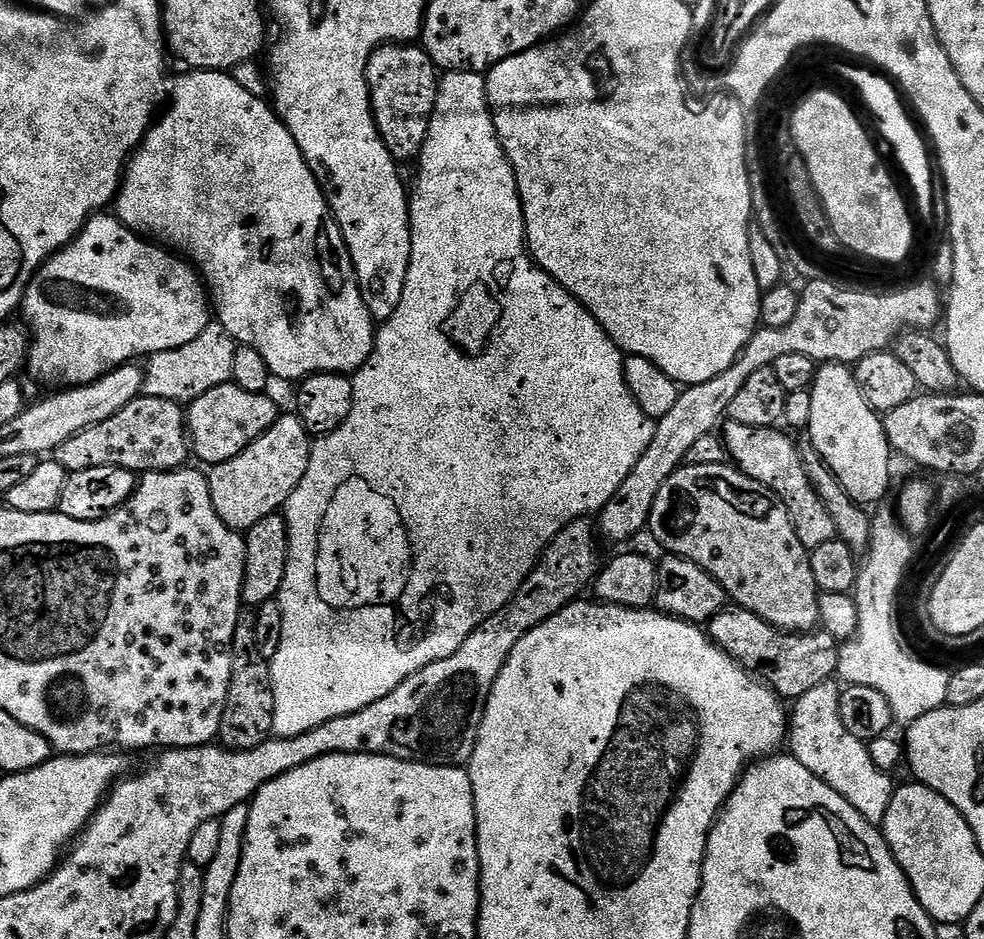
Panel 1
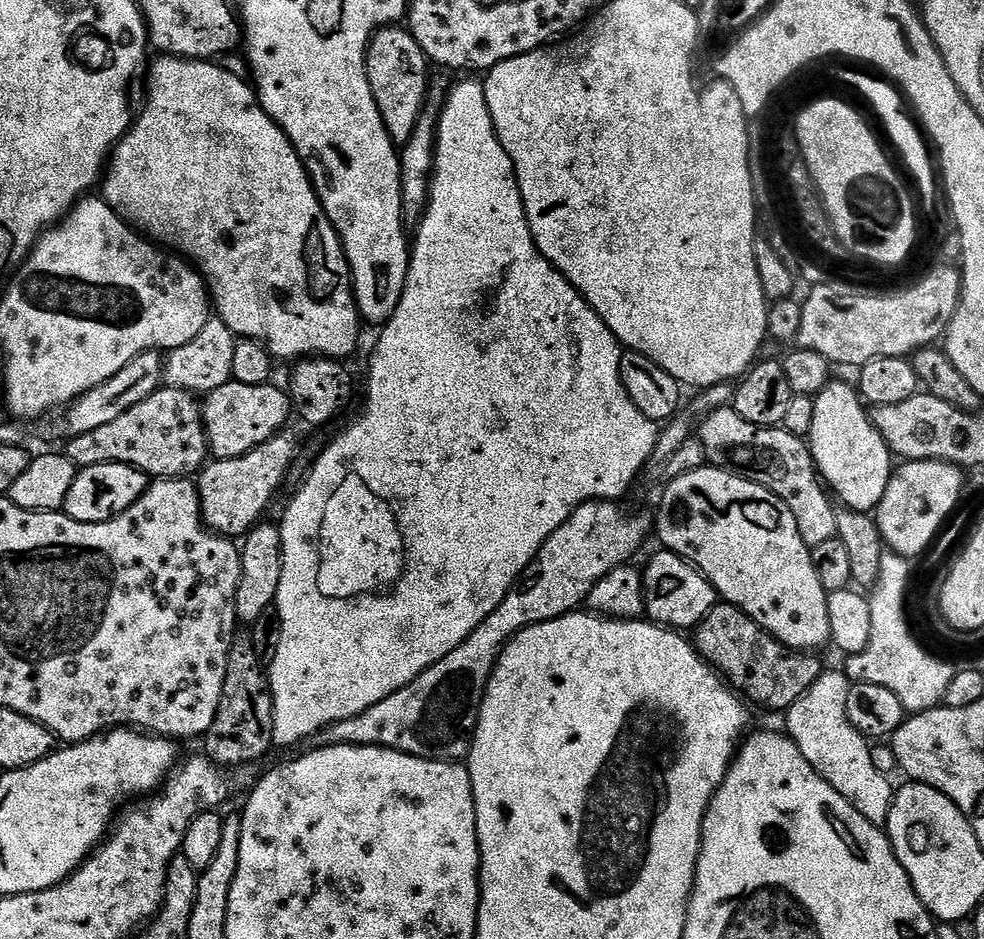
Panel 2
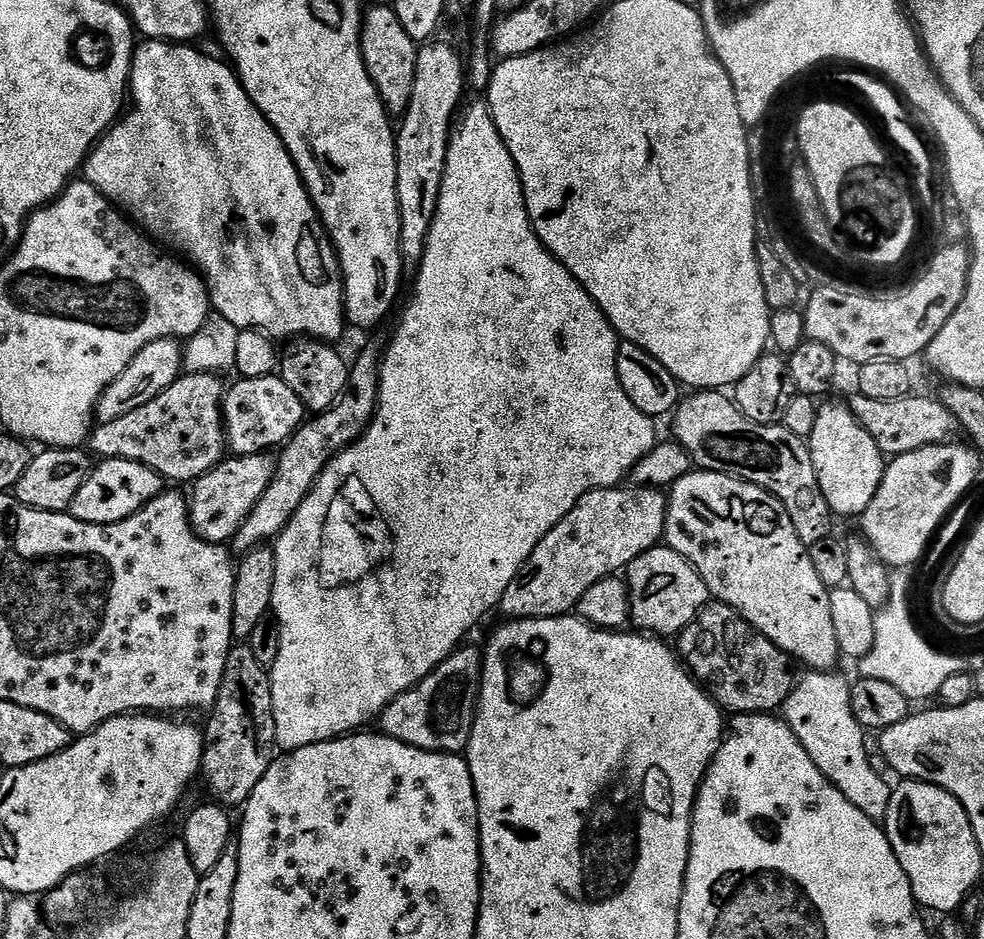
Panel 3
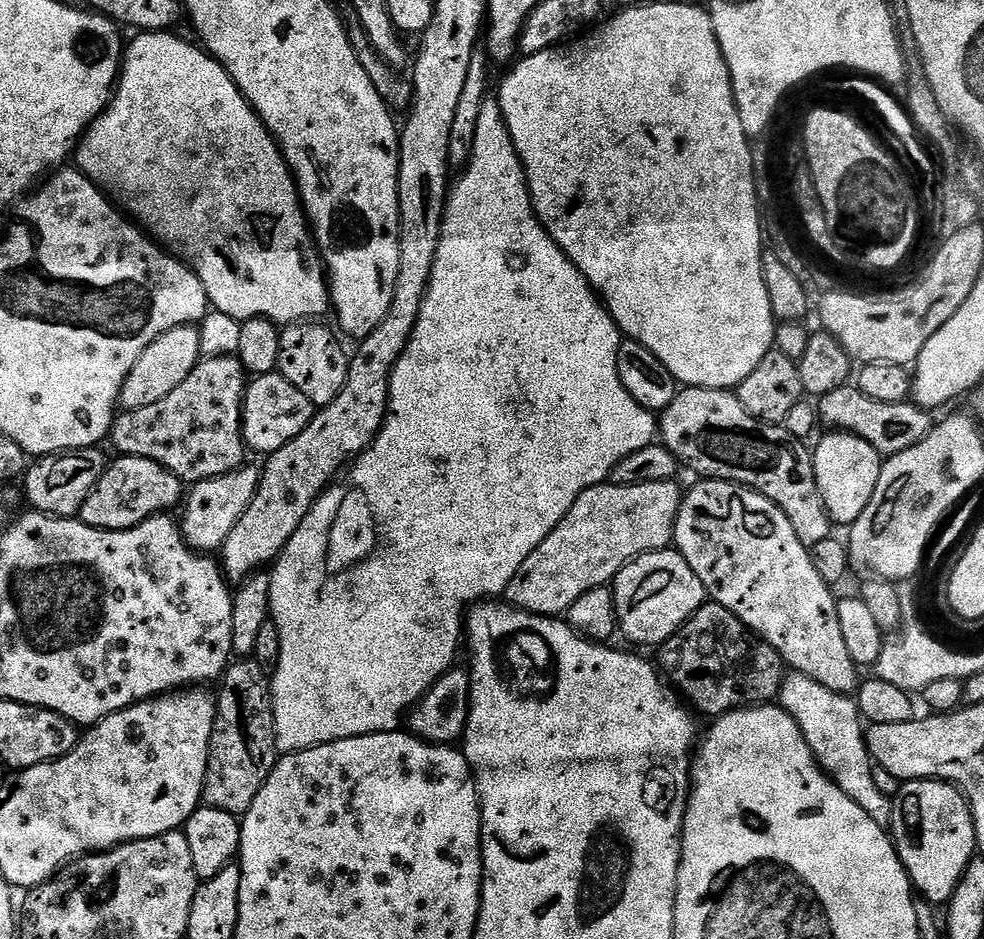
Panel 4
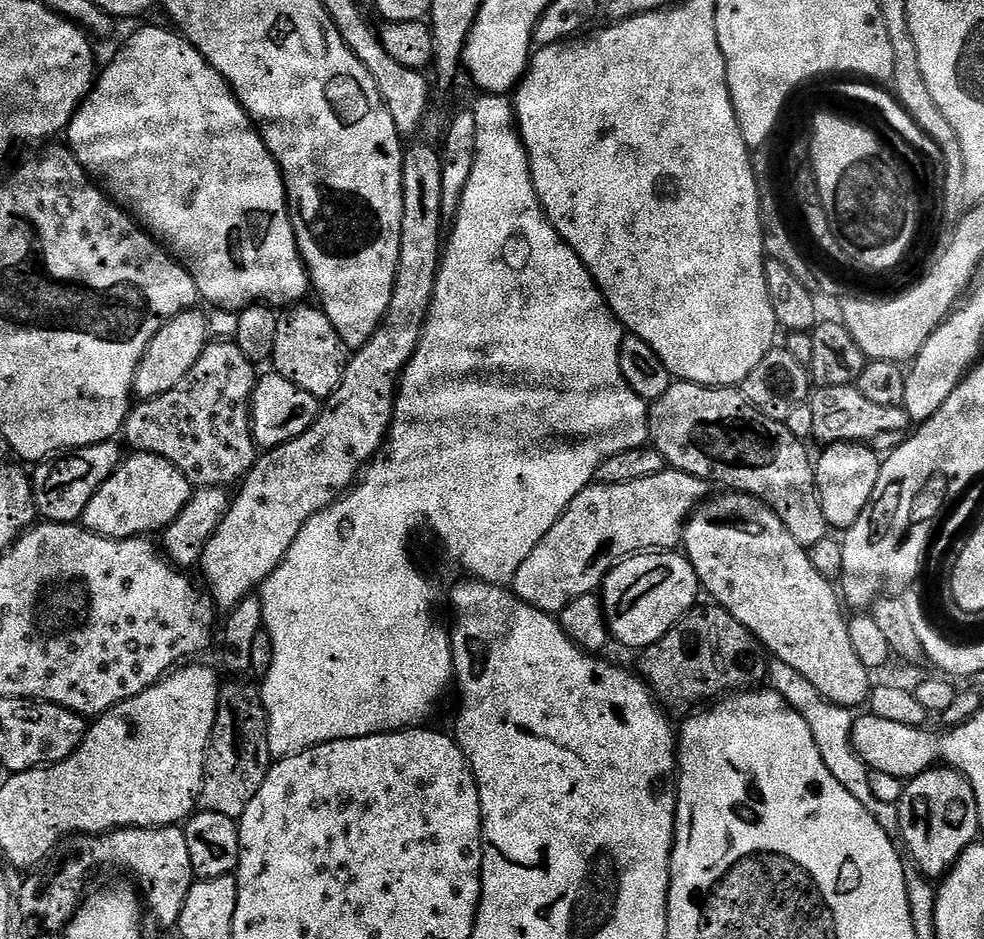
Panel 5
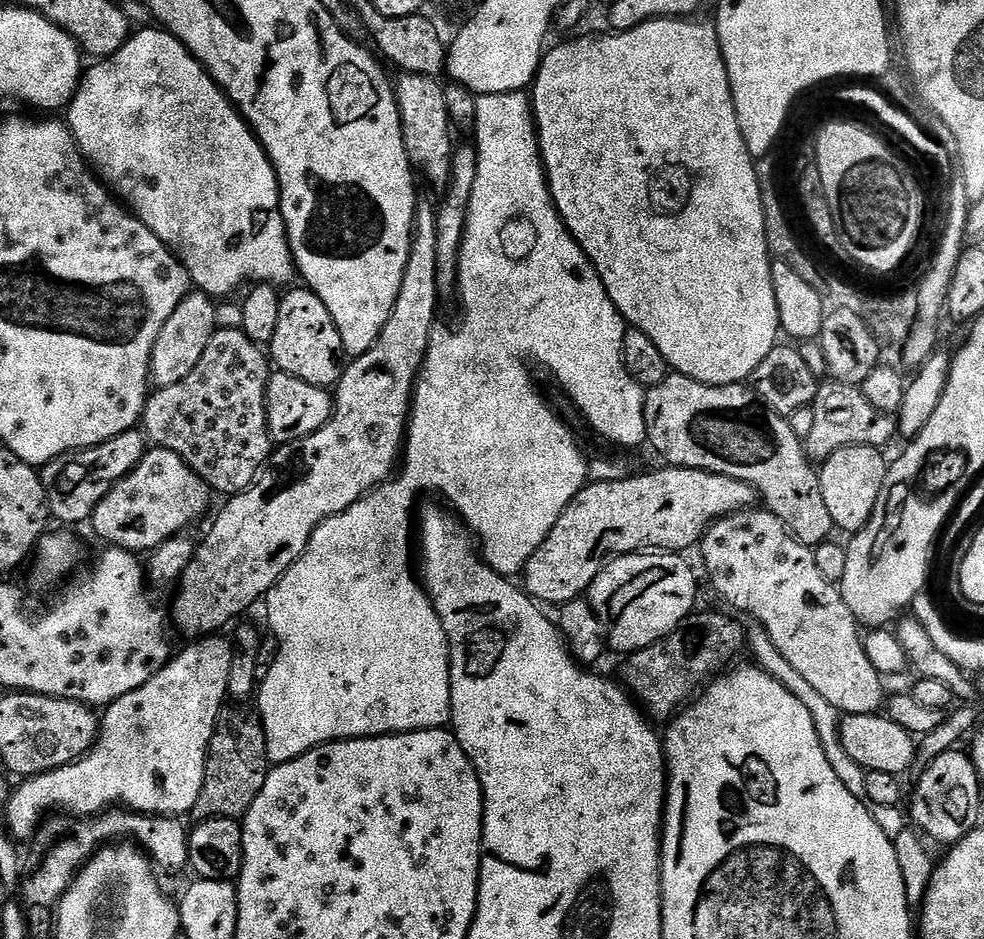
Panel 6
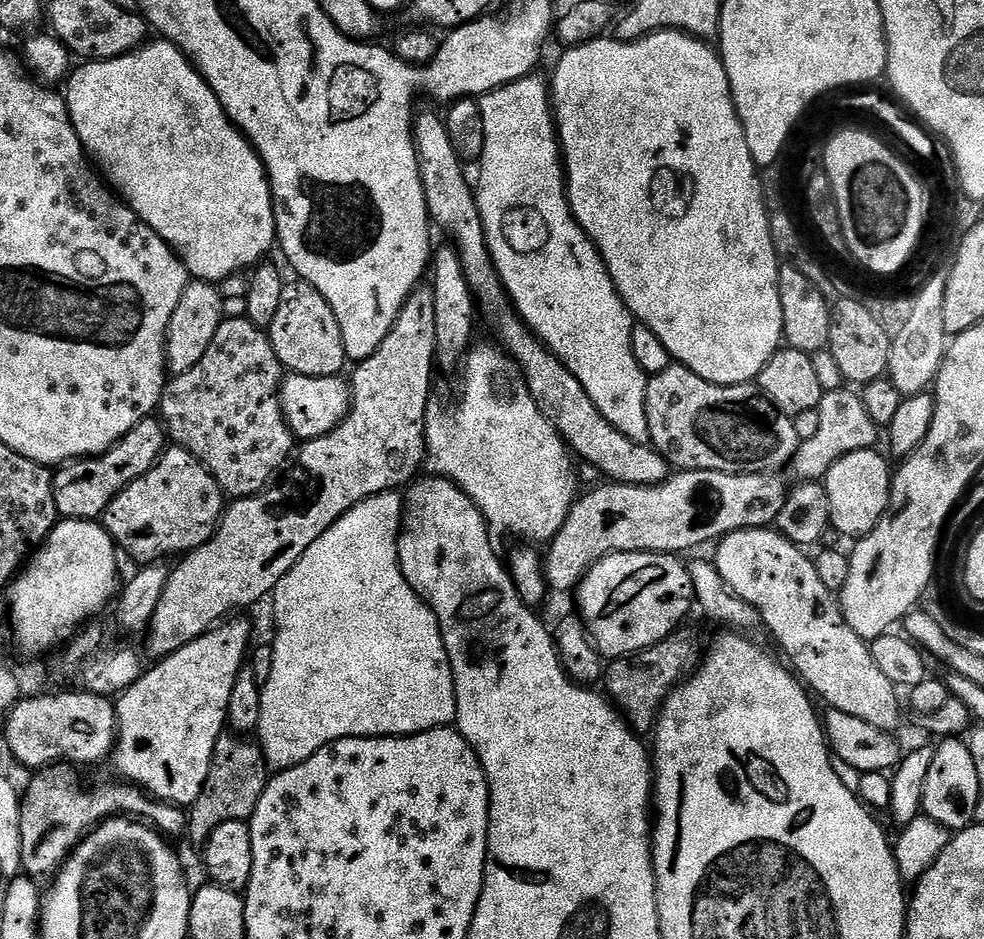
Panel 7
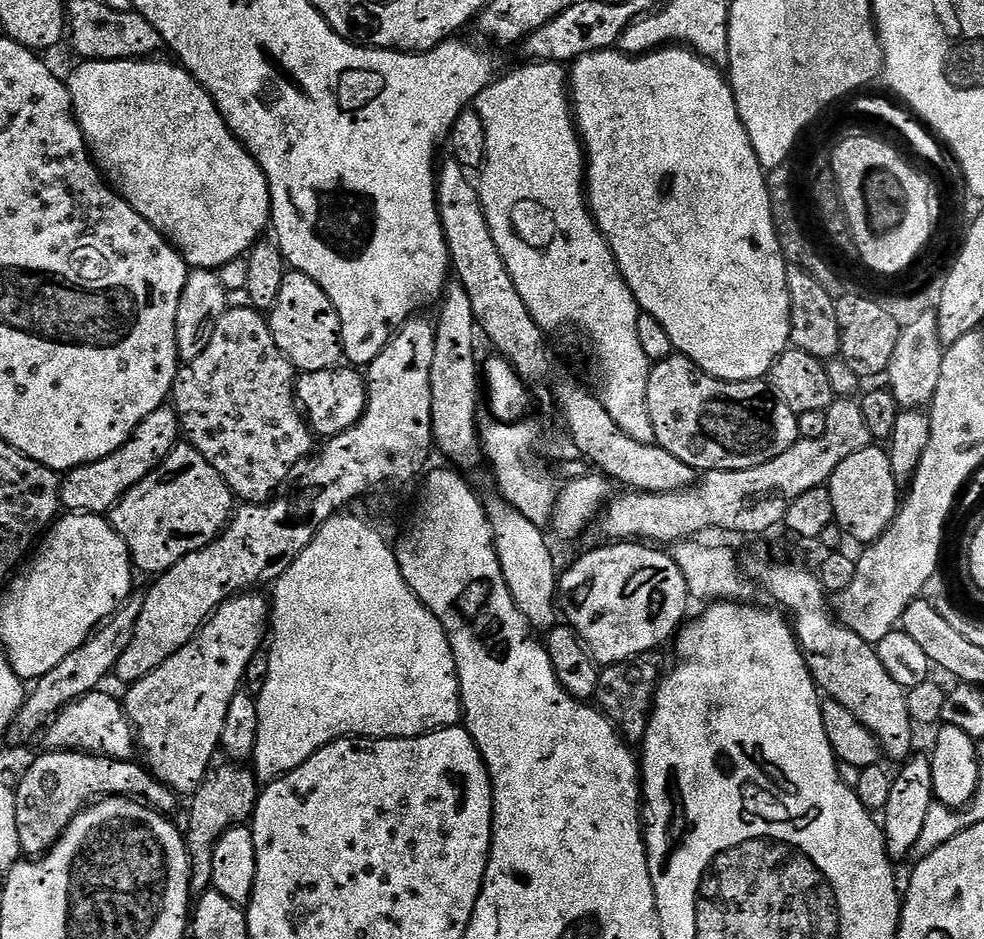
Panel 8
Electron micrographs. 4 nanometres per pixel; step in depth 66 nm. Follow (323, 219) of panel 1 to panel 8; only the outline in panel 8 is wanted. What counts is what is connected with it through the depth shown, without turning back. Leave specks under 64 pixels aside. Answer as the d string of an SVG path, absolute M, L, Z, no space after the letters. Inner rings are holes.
M160 59L85 60L77 63L78 66L73 70L72 77L67 77L66 80L68 92L72 96L72 115L75 116L82 130L96 167L100 169L104 179L124 197L124 201L138 214L142 214L142 218L146 218L146 222L150 222L150 226L154 226L154 230L158 230L164 236L165 240L179 252L180 257L188 263L189 269L220 270L223 269L223 264L238 259L240 255L241 259L252 245L265 235L272 214L268 180L264 177L264 172L258 166L258 162L244 149L243 144L236 139L236 135L226 126L222 114L212 101L212 95L189 74L187 68L176 62L167 64L166 61Z

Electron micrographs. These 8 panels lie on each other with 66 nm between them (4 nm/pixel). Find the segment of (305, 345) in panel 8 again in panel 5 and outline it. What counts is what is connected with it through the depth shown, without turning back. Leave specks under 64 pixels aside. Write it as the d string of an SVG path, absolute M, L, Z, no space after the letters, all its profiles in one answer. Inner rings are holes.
M308 303L293 304L279 313L278 335L270 364L279 376L294 382L298 390L306 390L306 394L314 394L317 400L324 402L334 394L334 390L338 390L346 374L350 352L324 309Z

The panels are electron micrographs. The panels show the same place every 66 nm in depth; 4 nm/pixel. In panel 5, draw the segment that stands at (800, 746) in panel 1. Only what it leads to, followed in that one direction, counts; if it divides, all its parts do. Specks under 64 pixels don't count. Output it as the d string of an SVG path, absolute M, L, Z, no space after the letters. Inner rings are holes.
M772 658L767 661L766 680L767 683L772 683L769 684L771 691L777 692L790 708L793 708L798 714L802 714L802 718L806 718L806 726L810 726L810 734L814 734L814 743L818 746L818 754L822 754L822 762L826 762L826 770L830 770L830 774L834 774L834 778L838 778L838 783L853 798L858 798L858 802L862 802L862 806L866 806L866 810L870 810L870 818L874 818L874 822L878 822L878 826L882 826L882 830L886 830L890 834L899 833L899 807L890 802L882 802L876 797L870 787L870 770L866 766L866 762L862 762L862 758L858 758L852 745L853 709L838 706L822 694L818 694L818 690L810 681L802 678L802 674L798 674L798 670L794 670L794 666L786 666L786 662L781 660Z

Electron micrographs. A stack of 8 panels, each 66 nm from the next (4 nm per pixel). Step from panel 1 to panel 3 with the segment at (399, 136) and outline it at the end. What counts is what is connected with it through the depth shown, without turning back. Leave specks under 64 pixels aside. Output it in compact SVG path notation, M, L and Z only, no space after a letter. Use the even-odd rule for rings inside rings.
M391 3L376 4L369 12L367 9L363 13L360 22L360 53L364 59L364 69L370 74L384 109L393 117L403 117L410 106L410 96L414 90L420 48L417 41L406 34L406 26L398 22L398 14Z

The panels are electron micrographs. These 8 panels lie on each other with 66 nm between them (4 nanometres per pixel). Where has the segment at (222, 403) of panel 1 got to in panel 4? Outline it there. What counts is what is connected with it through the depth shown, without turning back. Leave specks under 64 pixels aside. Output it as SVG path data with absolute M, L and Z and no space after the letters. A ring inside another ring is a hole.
M279 371L267 372L265 376L252 376L244 390L244 408L240 411L241 432L244 446L249 453L257 452L260 458L282 450L286 442L298 438L302 430L312 421L314 409L310 398L301 394L295 386L290 386Z

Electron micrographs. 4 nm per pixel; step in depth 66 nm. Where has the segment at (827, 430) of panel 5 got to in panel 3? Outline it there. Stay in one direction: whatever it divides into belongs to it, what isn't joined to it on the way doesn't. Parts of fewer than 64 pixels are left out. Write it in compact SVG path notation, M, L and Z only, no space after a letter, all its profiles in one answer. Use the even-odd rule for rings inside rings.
M859 394L853 396L850 407L854 418L858 418L866 434L874 438L878 450L885 457L895 458L907 452L922 450L926 446L951 441L955 437L952 435L958 432L954 414L950 414L950 410L946 410L939 399L932 397L931 400L928 396L913 394L906 398L897 398L894 402L882 402L879 398L866 398Z

